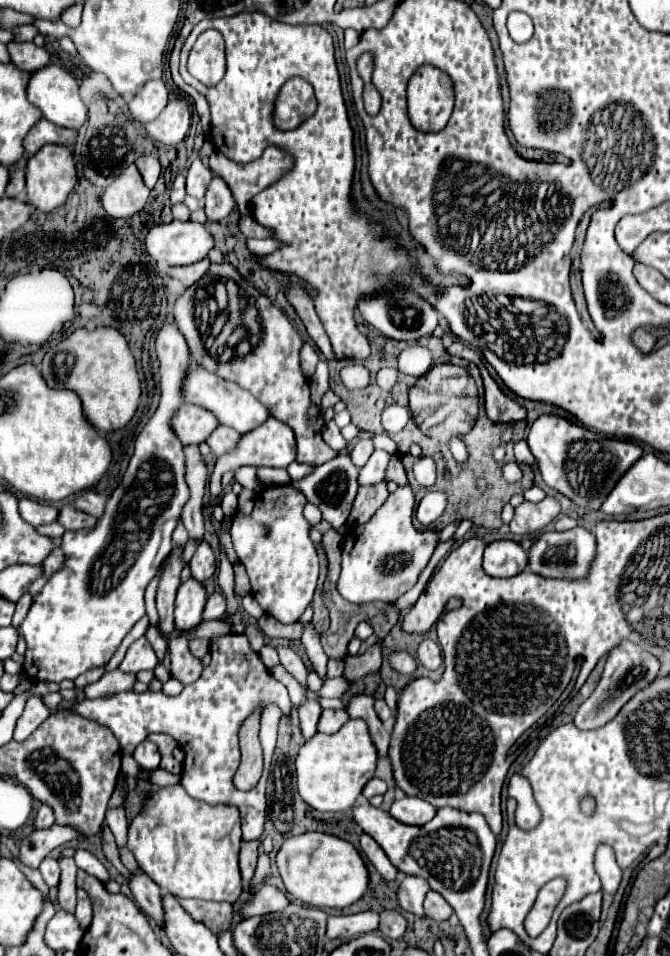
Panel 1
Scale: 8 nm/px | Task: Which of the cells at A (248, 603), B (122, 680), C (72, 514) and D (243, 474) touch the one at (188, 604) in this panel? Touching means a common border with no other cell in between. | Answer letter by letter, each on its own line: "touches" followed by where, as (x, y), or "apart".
A: apart
B: apart
C: apart
D: apart

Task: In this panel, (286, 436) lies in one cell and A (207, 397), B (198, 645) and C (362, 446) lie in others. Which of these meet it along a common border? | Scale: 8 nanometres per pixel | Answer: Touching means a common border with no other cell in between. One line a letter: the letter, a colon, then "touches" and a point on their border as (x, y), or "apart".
A: touches (255, 428)
B: apart
C: apart

